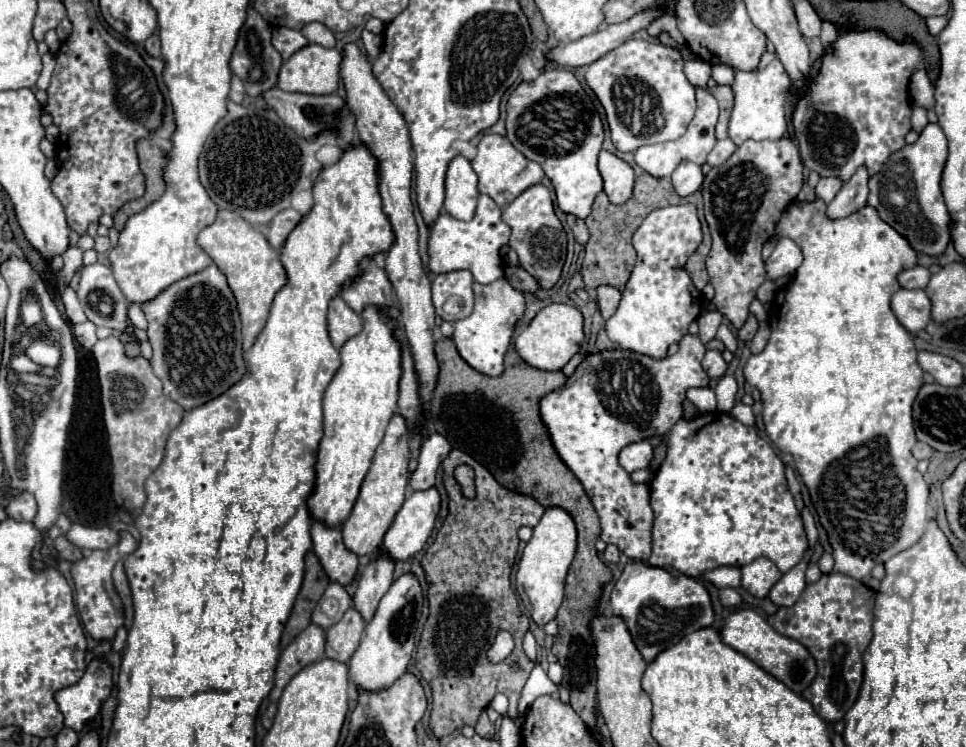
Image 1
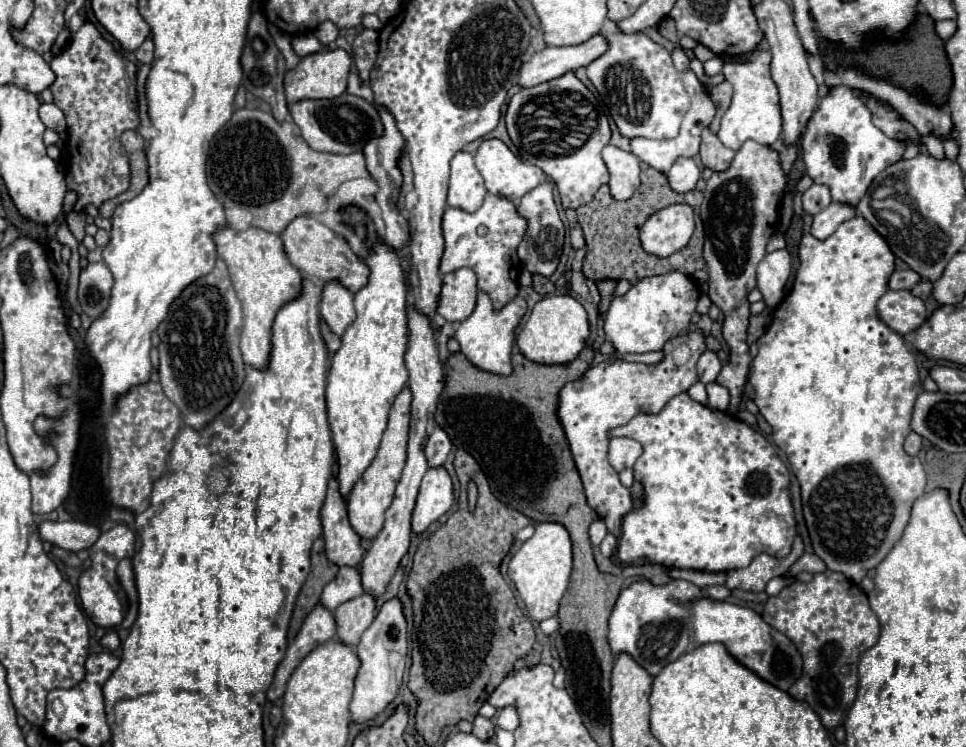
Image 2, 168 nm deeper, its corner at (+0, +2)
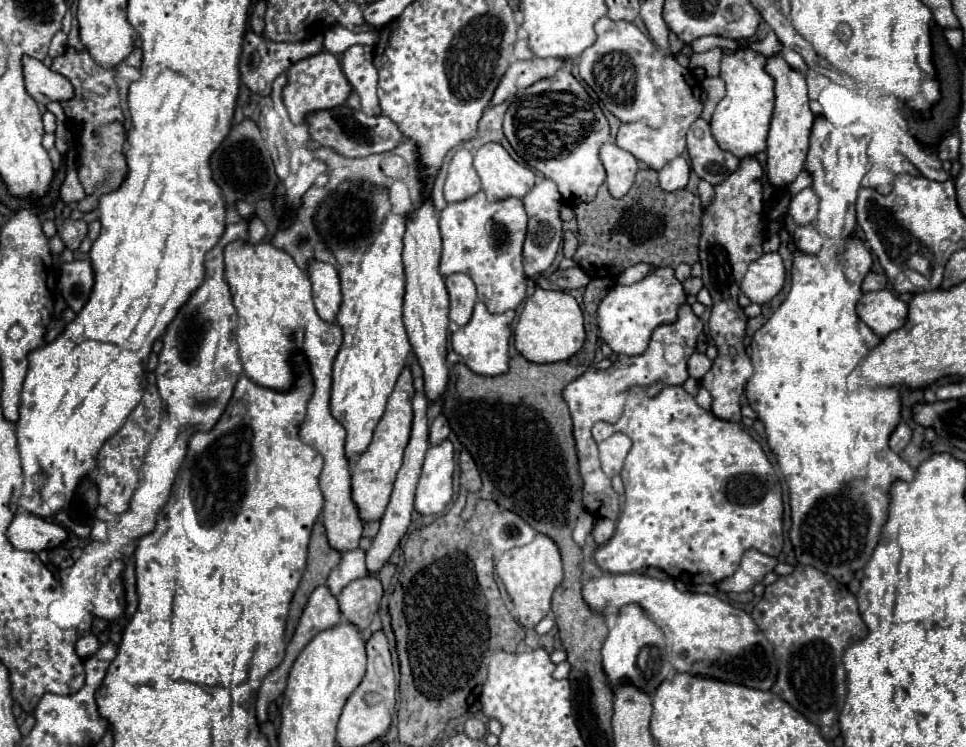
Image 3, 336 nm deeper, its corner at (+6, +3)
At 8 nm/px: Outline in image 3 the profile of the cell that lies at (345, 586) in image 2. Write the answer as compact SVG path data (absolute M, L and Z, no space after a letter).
M353 550L353 552L343 552L341 554L341 562L337 564L337 568L333 568L333 572L327 578L327 588L331 590L333 596L339 596L339 592L353 580L367 576L367 568L365 568L365 552L363 550Z

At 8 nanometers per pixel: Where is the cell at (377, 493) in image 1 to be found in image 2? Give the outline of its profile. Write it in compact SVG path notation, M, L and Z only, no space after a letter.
M405 387L389 413L389 423L387 429L383 433L377 457L373 459L373 463L367 467L367 471L361 475L361 479L353 485L351 493L347 495L347 505L349 505L349 521L353 525L353 529L365 537L365 539L373 539L379 529L383 527L385 521L385 511L389 509L393 495L395 495L395 487L401 479L401 471L405 467L405 459L407 459L407 437L409 437L409 421L411 421L411 389Z

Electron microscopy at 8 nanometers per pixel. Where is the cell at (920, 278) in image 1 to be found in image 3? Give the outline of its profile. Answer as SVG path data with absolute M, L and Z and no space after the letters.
M869 272L869 274L867 274L867 278L865 278L865 282L863 282L863 286L861 286L861 290L863 290L863 292L883 290L883 288L887 288L887 282L889 282L889 278L887 278L885 274Z

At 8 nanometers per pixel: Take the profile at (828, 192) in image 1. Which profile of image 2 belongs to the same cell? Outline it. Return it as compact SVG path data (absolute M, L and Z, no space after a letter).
M811 185L803 193L801 199L803 199L803 211L809 215L817 215L819 211L823 211L831 203L831 195L825 185Z

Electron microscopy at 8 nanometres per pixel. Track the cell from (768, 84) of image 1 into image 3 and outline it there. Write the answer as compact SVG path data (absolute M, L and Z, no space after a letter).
M745 48L735 54L727 54L721 60L721 74L727 84L725 98L717 104L711 118L711 132L717 144L737 158L753 156L767 148L767 132L773 114L773 78L765 72L765 56L757 50Z

